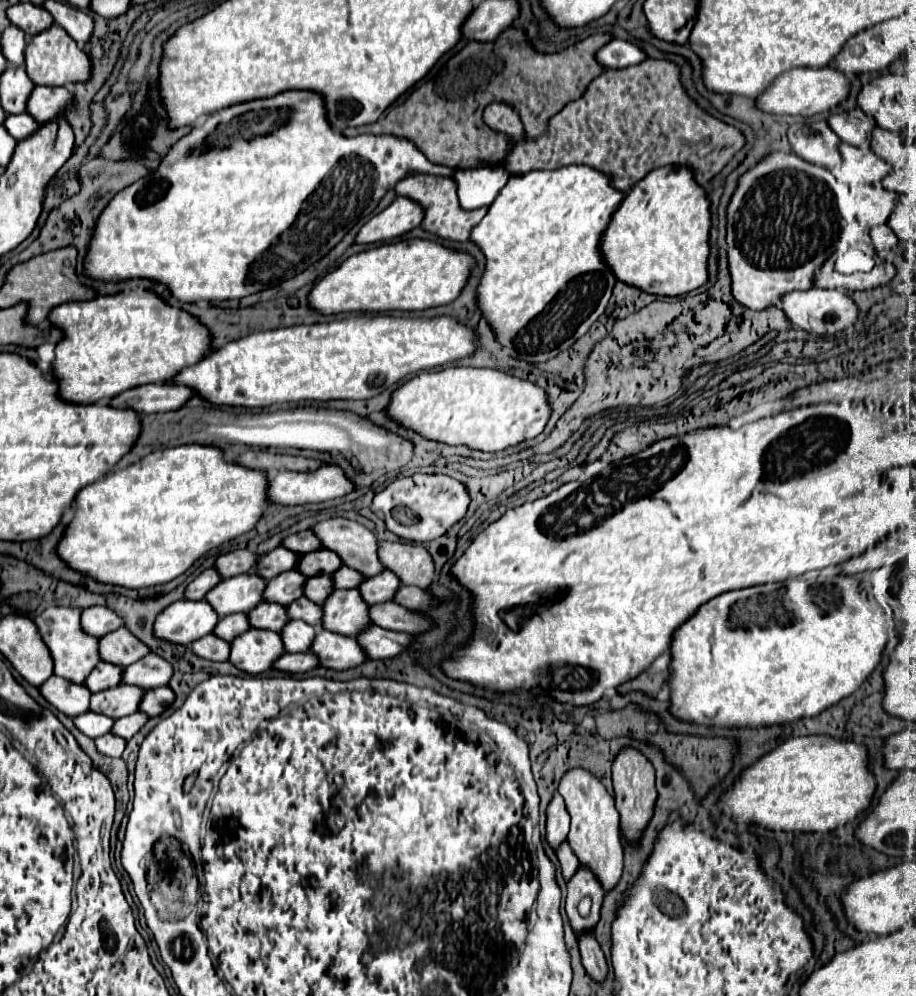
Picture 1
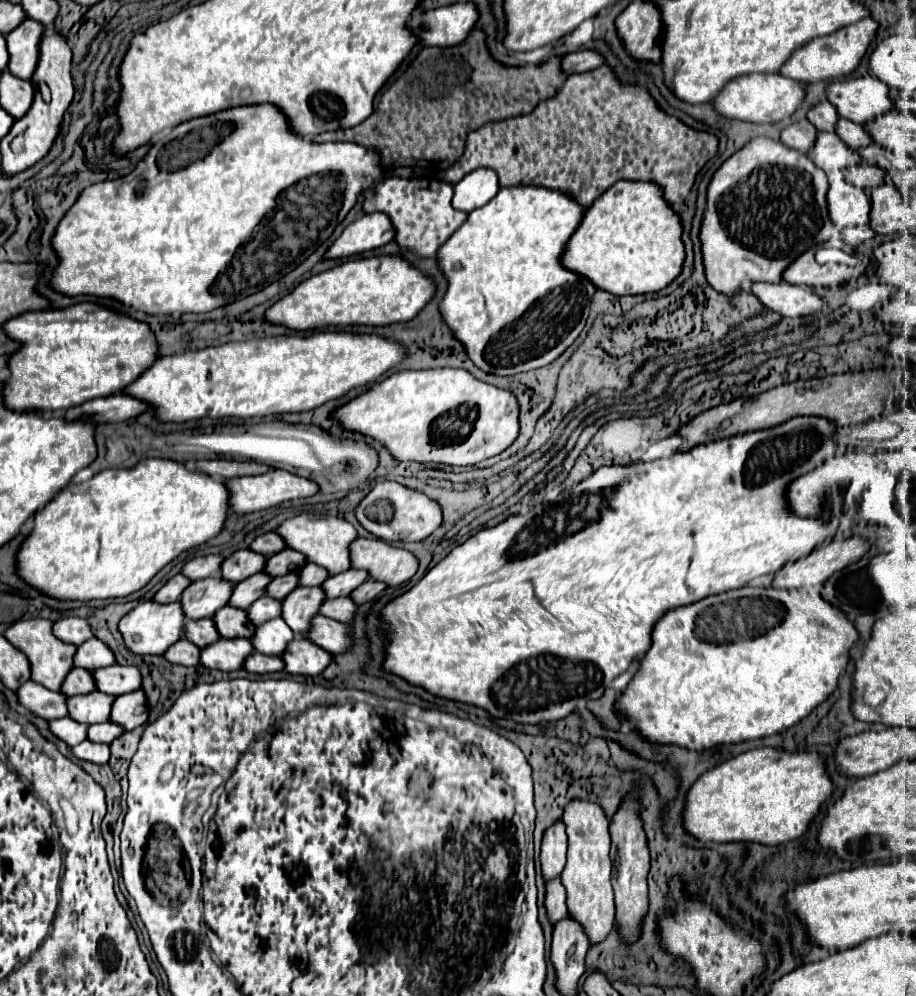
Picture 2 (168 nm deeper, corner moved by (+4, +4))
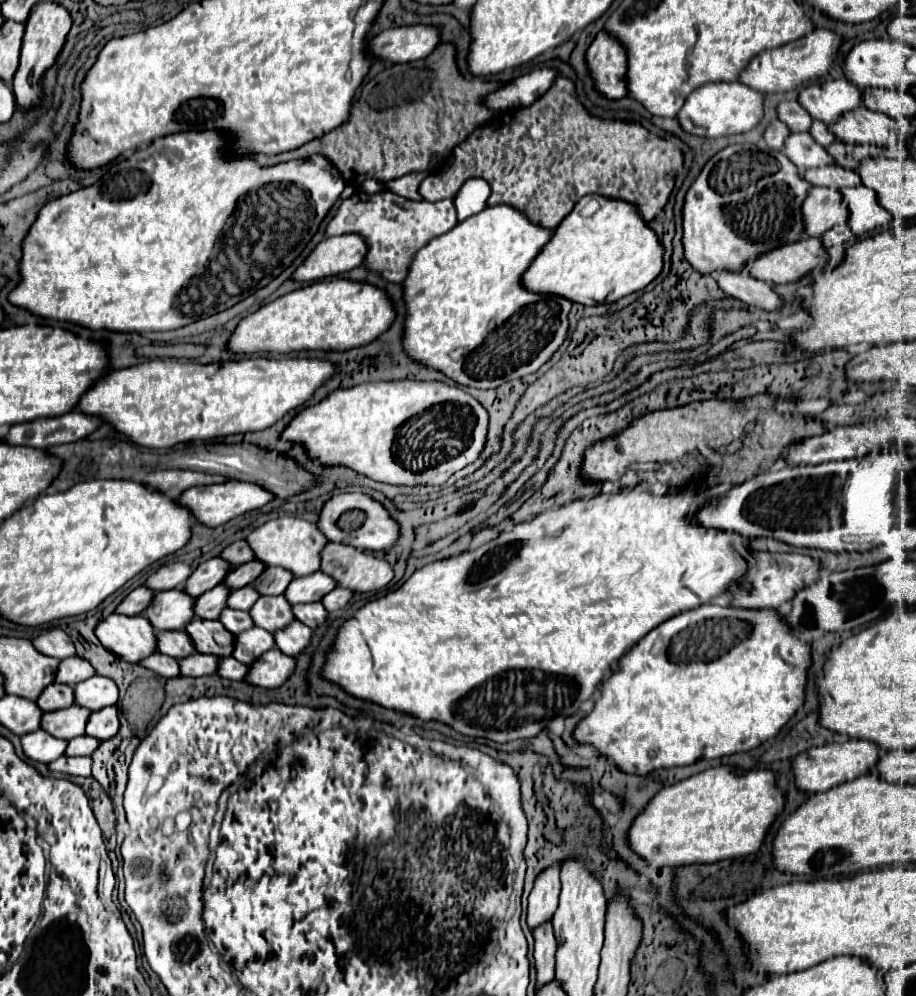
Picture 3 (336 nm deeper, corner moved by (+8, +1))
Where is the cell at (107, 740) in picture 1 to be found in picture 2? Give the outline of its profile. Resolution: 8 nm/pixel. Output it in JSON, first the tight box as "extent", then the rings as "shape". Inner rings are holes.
{"extent":[72,742,110,764],"shape":[[[80,742],[78,746],[72,748],[72,752],[82,758],[82,760],[90,760],[96,764],[106,764],[110,758],[110,746],[108,744],[98,744],[98,742]]]}

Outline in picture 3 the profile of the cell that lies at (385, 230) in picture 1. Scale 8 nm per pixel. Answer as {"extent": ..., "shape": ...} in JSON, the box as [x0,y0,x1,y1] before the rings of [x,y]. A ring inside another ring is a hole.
{"extent":[292,233,366,283],"shape":[[[356,233],[322,239],[306,261],[292,273],[292,279],[312,283],[346,273],[364,261],[366,249],[366,241]]]}

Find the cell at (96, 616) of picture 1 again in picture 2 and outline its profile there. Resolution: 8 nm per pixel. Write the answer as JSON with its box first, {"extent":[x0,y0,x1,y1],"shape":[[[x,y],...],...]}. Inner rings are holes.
{"extent":[54,616,94,646],"shape":[[[76,616],[58,620],[54,624],[54,634],[56,634],[56,638],[70,642],[70,644],[76,644],[76,646],[80,646],[82,642],[86,642],[88,638],[94,636],[92,630],[88,630],[88,620],[76,618]]]}

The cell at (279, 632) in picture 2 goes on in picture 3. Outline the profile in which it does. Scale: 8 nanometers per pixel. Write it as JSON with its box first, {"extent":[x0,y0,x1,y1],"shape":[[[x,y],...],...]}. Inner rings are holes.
{"extent":[232,627,274,665],"shape":[[[252,627],[244,633],[240,633],[236,637],[236,645],[234,645],[234,653],[232,657],[238,659],[244,665],[254,663],[262,653],[270,651],[274,647],[274,635],[260,629],[260,627]]]}

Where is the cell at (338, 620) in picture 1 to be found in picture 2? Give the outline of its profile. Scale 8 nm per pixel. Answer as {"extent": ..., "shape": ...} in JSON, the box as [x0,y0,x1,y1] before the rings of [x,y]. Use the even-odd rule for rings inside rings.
{"extent":[282,588,326,636],"shape":[[[300,588],[294,590],[282,602],[282,618],[294,630],[294,636],[306,636],[312,618],[320,614],[320,606],[326,602],[320,588]]]}

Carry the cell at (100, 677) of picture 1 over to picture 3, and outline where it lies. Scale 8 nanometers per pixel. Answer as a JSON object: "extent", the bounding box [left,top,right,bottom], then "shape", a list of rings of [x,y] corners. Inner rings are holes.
{"extent":[36,683,74,711],"shape":[[[52,683],[44,689],[44,693],[40,693],[40,697],[36,699],[36,705],[40,705],[42,711],[56,711],[56,709],[64,709],[68,705],[74,703],[74,693],[68,685],[58,685]]]}

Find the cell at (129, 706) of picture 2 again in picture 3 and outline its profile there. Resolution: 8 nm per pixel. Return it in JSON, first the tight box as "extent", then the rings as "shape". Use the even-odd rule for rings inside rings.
{"extent":[86,705,118,741],"shape":[[[112,705],[112,707],[104,707],[96,713],[92,713],[88,717],[88,725],[86,725],[86,735],[90,737],[96,737],[100,741],[104,739],[110,739],[116,735],[118,731],[118,709]]]}

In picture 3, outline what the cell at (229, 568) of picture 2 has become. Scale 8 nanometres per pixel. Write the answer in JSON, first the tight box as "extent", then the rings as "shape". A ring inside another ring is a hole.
{"extent":[184,557,232,597],"shape":[[[214,557],[214,559],[208,559],[204,563],[200,563],[194,571],[192,571],[192,577],[188,577],[186,585],[184,585],[184,591],[190,595],[190,597],[198,597],[202,595],[204,591],[216,587],[224,577],[226,573],[230,571],[232,567],[220,559],[220,557]]]}

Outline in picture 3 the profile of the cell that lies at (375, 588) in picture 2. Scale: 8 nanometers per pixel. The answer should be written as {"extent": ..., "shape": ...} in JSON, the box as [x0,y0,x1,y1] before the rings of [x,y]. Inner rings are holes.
{"extent":[322,587,352,611],"shape":[[[336,587],[334,591],[330,591],[324,599],[322,599],[322,605],[324,605],[324,609],[326,611],[338,611],[338,609],[342,609],[350,599],[352,599],[352,591],[348,591],[348,589],[342,589],[342,587]]]}

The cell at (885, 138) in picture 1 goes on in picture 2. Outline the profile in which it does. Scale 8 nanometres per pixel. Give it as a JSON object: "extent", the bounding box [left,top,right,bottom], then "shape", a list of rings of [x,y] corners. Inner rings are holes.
{"extent":[836,118,872,150],"shape":[[[840,118],[838,126],[836,126],[836,134],[854,150],[858,150],[860,146],[868,146],[872,144],[872,136],[868,134],[868,130],[856,122],[848,122],[844,118]]]}

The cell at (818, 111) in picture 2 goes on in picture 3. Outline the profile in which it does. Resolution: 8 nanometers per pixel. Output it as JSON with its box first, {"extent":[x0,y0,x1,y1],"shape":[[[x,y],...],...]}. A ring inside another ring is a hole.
{"extent":[776,101,812,131],"shape":[[[782,101],[776,107],[778,119],[782,123],[786,123],[786,127],[790,131],[808,131],[812,117],[802,109],[802,105],[798,101]]]}

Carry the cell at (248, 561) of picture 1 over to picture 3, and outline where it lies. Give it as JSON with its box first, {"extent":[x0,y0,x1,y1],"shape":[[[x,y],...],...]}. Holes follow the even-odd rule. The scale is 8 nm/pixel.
{"extent":[146,563,192,591],"shape":[[[168,563],[160,567],[154,575],[146,579],[146,587],[152,591],[168,591],[168,589],[178,589],[184,585],[188,575],[192,573],[190,565],[186,563]]]}

